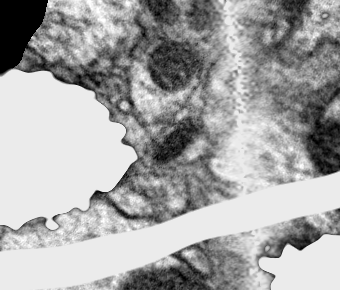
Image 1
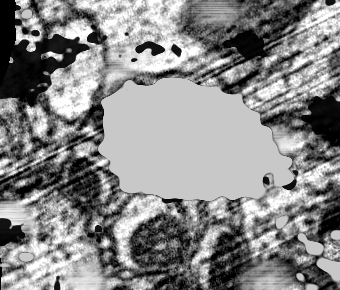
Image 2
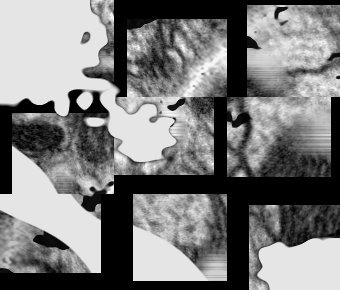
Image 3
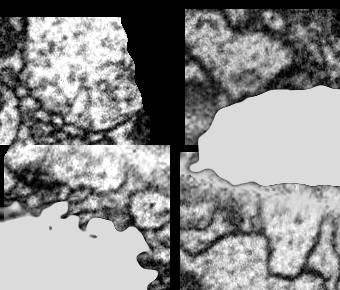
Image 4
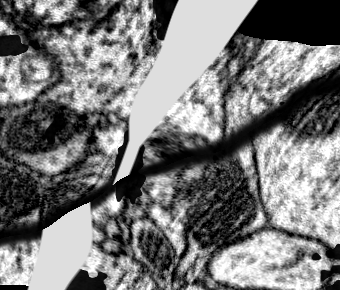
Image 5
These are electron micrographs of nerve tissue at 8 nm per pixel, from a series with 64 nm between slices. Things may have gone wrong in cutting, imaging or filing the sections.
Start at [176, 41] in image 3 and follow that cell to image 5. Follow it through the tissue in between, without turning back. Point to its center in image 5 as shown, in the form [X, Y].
[229, 204]

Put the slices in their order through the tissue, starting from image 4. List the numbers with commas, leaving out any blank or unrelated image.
4, 1, 3, 2, 5

